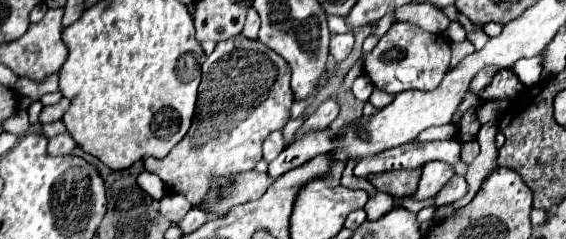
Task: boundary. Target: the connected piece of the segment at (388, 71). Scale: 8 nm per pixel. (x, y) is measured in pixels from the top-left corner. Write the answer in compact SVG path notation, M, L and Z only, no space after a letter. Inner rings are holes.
M394 23L378 41L378 45L362 57L364 71L374 87L396 95L408 89L432 89L432 85L436 87L450 67L450 55L450 43L442 33L428 33L412 23Z

